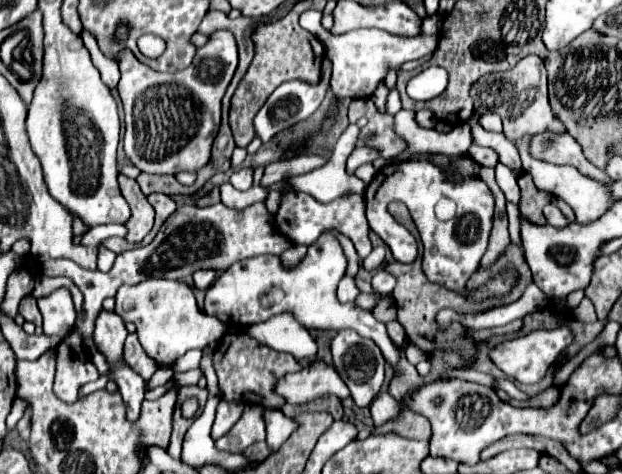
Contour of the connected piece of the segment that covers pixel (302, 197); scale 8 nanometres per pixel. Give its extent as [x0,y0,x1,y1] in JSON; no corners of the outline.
[274,191,372,259]

